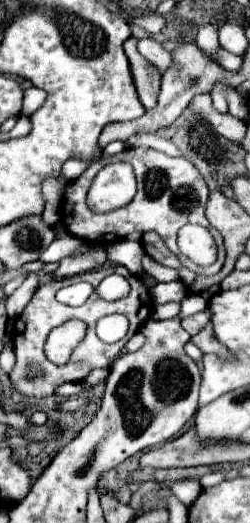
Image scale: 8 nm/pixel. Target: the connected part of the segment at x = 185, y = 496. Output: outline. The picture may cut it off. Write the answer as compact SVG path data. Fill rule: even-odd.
M183 479L183 481L175 481L171 485L171 491L177 495L177 499L181 503L185 503L187 507L191 507L191 503L199 497L201 493L201 485L195 479Z

